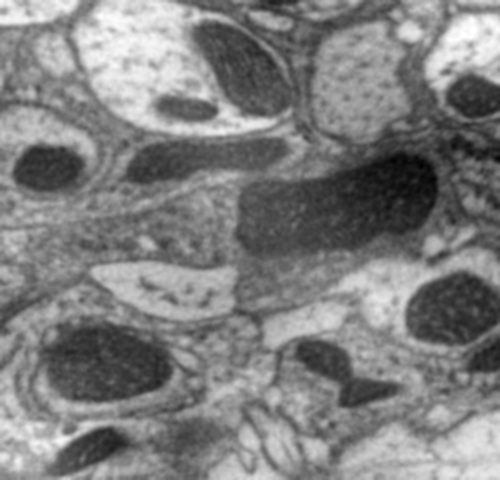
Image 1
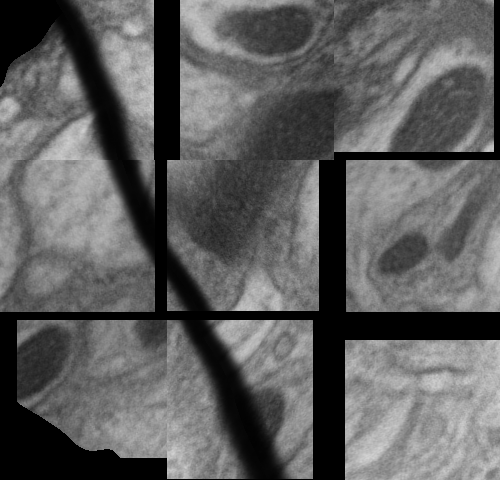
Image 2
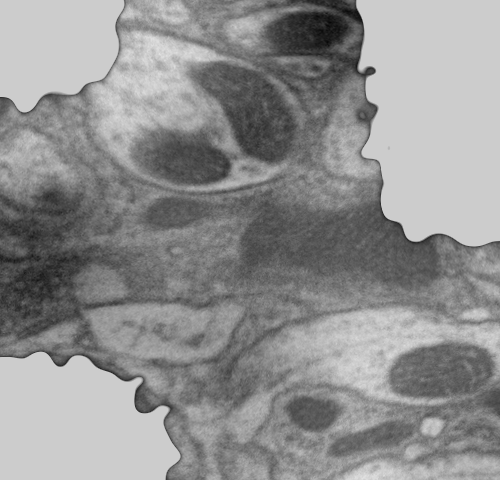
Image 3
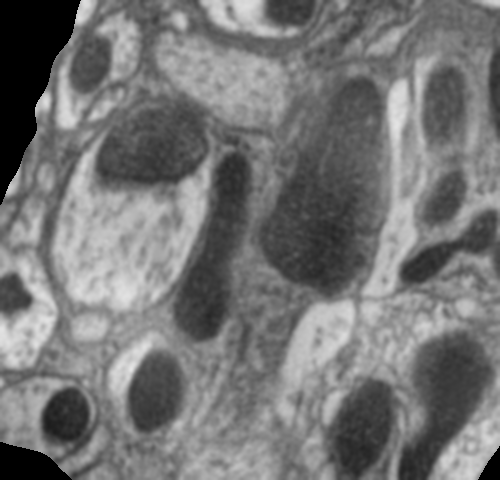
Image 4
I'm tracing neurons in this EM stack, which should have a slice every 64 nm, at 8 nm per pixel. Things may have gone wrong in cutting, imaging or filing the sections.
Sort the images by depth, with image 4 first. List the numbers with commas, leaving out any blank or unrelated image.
4, 1, 2, 3

